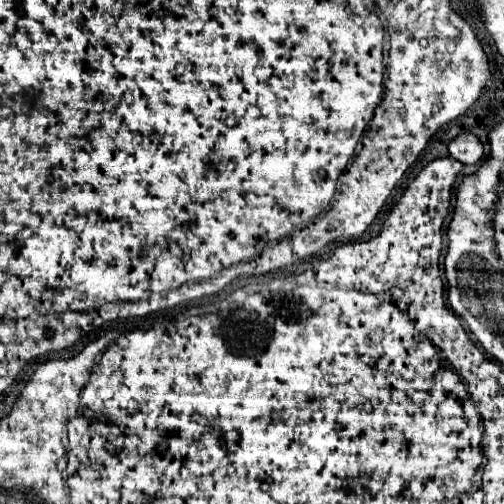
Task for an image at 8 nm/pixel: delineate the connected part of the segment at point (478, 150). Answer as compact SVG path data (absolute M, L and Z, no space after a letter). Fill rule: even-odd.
M463 132L451 142L449 144L449 154L455 160L459 160L461 164L467 164L467 166L479 164L485 158L481 140L475 134L471 134L471 132Z

